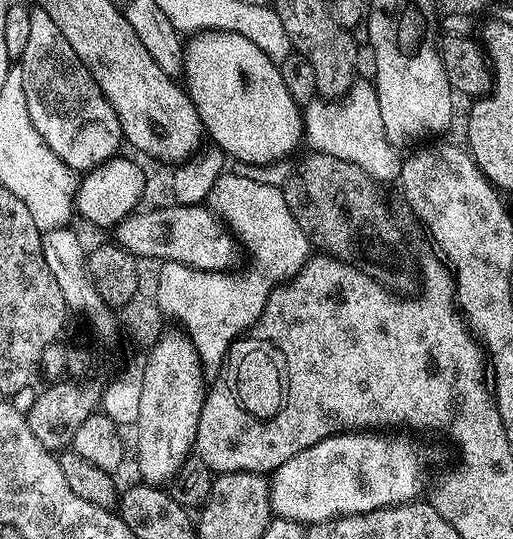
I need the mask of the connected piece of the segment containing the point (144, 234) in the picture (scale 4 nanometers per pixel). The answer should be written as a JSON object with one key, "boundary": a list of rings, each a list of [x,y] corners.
{"boundary":[[[198,204],[187,207],[155,208],[152,212],[136,210],[114,229],[114,239],[119,247],[136,258],[152,256],[158,262],[184,264],[199,272],[222,273],[231,260],[233,236],[219,218],[207,206]]]}

